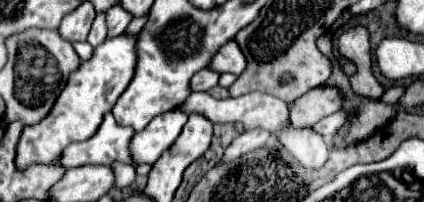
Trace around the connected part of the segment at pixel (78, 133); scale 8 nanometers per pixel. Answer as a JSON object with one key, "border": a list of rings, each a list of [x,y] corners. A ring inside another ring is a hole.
{"border":[[[116,36],[104,40],[90,60],[82,62],[68,78],[68,84],[56,98],[52,110],[44,120],[32,126],[24,126],[16,148],[16,168],[28,168],[32,164],[58,164],[62,150],[72,142],[88,140],[96,134],[106,112],[112,110],[118,96],[126,90],[134,76],[136,66],[136,36]]]}

